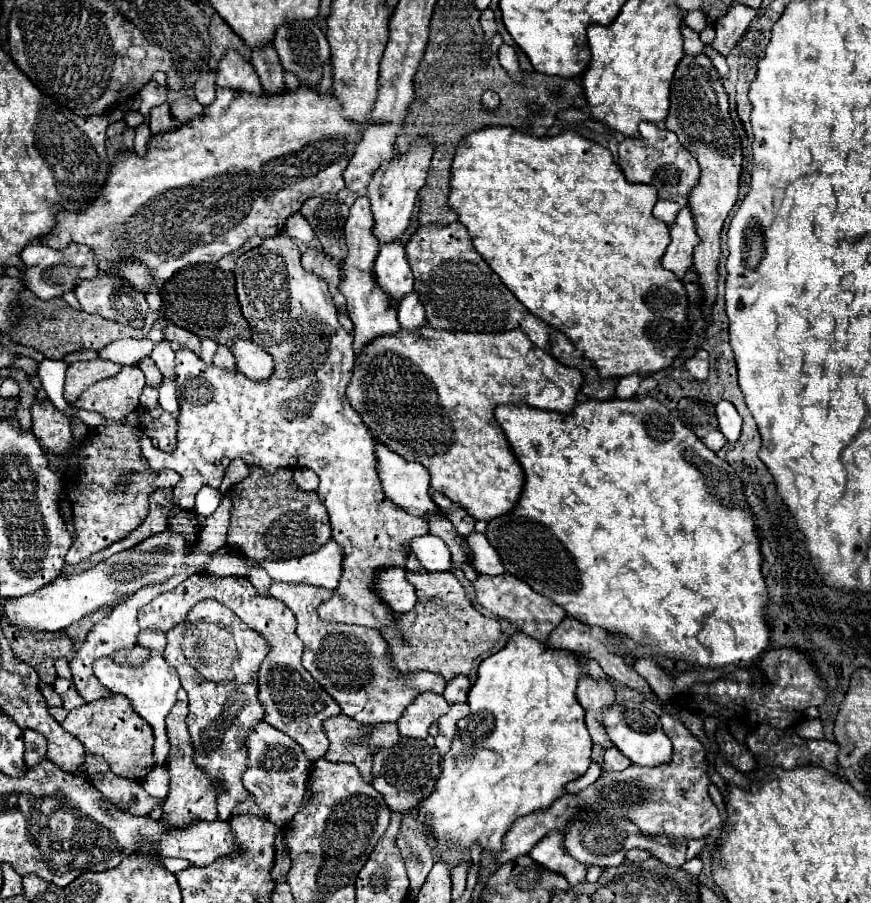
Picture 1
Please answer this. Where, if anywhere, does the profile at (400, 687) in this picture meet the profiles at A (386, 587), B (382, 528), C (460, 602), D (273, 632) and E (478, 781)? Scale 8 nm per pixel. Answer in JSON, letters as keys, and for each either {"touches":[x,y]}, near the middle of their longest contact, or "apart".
{"A":"apart","B":{"touches":[340,622]},"C":{"touches":[411,671]},"D":{"touches":[304,650]},"E":"apart"}

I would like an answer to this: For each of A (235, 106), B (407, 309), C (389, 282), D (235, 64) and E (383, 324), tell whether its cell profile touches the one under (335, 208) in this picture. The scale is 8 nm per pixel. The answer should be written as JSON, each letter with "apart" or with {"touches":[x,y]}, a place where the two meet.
{"A":{"touches":[316,196]},"B":"apart","C":"apart","D":"apart","E":{"touches":[345,237]}}

